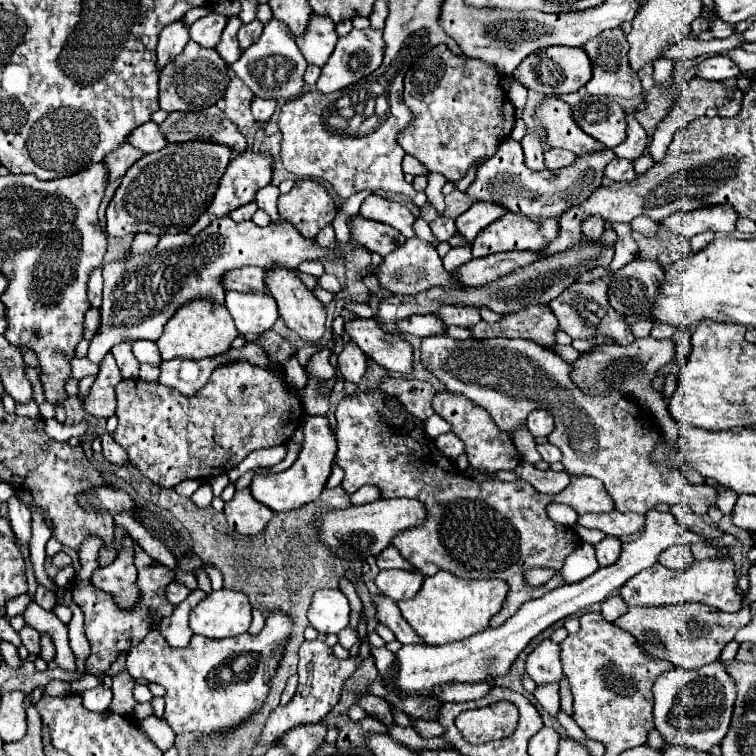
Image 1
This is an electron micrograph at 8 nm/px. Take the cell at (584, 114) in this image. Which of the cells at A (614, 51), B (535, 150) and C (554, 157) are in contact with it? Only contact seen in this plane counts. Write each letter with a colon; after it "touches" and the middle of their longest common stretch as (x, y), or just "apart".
A: touches (596, 95)
B: apart
C: apart

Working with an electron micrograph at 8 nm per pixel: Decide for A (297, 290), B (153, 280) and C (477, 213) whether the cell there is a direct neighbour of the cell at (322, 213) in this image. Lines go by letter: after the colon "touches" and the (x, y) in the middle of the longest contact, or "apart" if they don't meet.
A: apart
B: touches (296, 227)
C: apart

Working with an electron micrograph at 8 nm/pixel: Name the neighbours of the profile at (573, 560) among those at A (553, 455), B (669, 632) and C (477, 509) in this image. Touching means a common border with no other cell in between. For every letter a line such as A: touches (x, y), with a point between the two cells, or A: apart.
A: apart
B: apart
C: touches (563, 564)

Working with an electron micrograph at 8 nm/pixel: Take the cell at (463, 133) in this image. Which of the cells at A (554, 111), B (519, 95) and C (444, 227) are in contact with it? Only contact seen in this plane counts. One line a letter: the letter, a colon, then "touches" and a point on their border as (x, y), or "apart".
A: apart
B: touches (510, 101)
C: apart

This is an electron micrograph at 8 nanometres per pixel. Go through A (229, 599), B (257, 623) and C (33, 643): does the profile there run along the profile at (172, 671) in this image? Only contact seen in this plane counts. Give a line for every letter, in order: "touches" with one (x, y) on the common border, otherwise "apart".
A: touches (219, 638)
B: touches (260, 631)
C: apart

